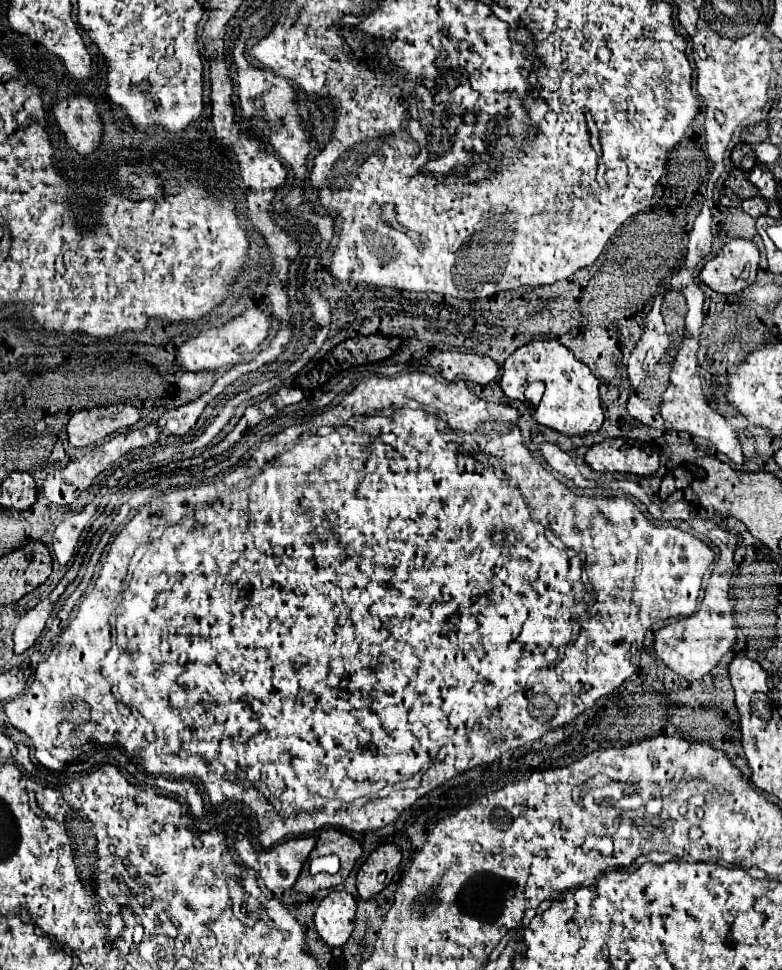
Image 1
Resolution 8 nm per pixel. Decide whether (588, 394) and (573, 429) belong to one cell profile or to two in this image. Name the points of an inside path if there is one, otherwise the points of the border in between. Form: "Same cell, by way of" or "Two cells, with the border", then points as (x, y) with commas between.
Same cell, by way of (577, 427)

